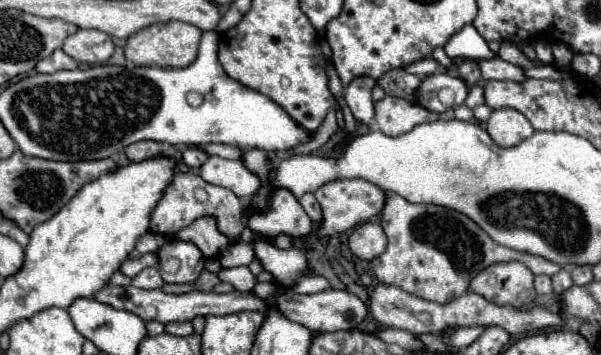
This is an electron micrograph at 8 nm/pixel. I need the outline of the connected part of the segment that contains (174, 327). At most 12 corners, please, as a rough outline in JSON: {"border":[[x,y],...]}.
{"border":[[171,322],[165,332],[173,336],[193,334],[191,322]]}

